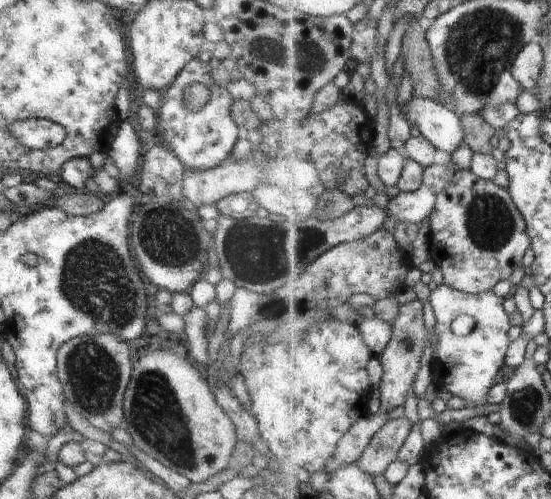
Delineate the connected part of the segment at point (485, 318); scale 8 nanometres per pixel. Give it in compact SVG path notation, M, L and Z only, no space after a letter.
M446 283L431 294L430 302L436 314L439 337L435 357L445 365L446 390L455 397L467 400L469 407L477 408L479 414L489 414L481 408L488 404L487 394L493 388L501 368L507 364L507 350L512 346L509 330L513 324L503 306L504 300L493 291L473 295Z

